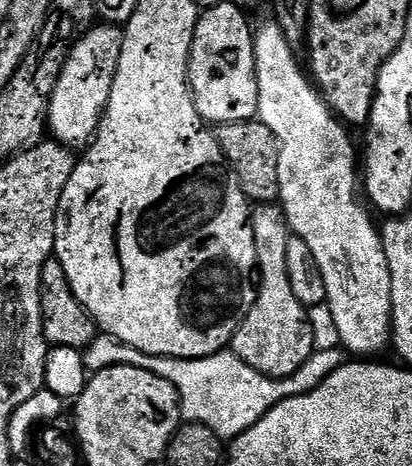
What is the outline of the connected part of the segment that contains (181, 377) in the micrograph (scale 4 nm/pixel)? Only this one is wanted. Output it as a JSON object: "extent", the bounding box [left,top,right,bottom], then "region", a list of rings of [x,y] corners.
{"extent":[83,334,345,441],"region":[[[96,334],[95,339],[83,351],[83,360],[88,372],[104,371],[110,367],[140,367],[149,373],[157,373],[157,377],[165,377],[177,389],[181,415],[186,422],[200,423],[213,433],[217,433],[224,441],[234,441],[241,433],[248,431],[270,407],[276,407],[281,401],[291,399],[294,395],[304,395],[307,391],[317,389],[321,381],[328,379],[338,367],[345,362],[344,352],[340,349],[315,350],[293,373],[284,379],[270,379],[267,375],[257,373],[245,361],[231,354],[230,350],[210,355],[204,359],[170,359],[160,355],[146,355],[109,335]]]}

